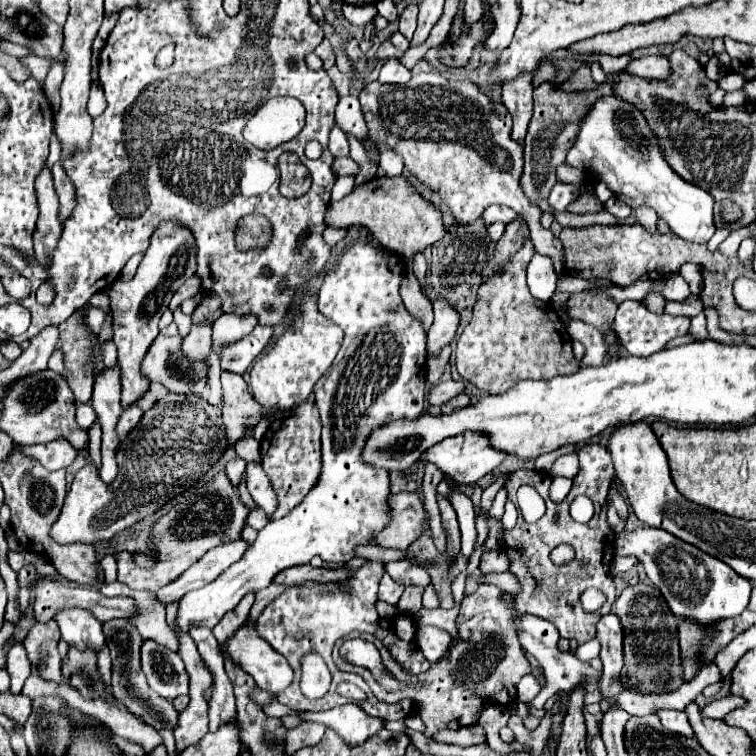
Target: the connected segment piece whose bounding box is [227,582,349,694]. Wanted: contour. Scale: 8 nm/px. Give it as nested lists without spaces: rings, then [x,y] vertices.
[[[301,582],[301,584],[293,584],[293,586],[285,586],[285,584],[271,584],[269,588],[263,588],[261,592],[257,592],[257,598],[255,598],[255,604],[251,608],[251,614],[249,614],[249,622],[245,626],[241,626],[235,636],[227,642],[227,654],[233,658],[235,664],[239,664],[245,672],[249,672],[255,680],[255,684],[261,688],[261,690],[267,690],[271,694],[279,694],[283,692],[285,688],[289,688],[289,684],[293,682],[293,668],[287,664],[287,660],[275,652],[257,632],[255,632],[255,620],[257,616],[261,614],[261,608],[265,608],[269,602],[273,602],[277,596],[281,596],[283,592],[287,592],[289,588],[315,588],[317,592],[335,592],[335,590],[349,590],[347,586],[343,584],[337,584],[337,582],[329,582],[329,584],[323,584],[323,582]]]

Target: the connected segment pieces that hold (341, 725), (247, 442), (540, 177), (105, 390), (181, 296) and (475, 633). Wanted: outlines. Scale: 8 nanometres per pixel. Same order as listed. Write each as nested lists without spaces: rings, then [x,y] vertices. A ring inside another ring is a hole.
[[[353,702],[335,706],[325,712],[304,711],[298,717],[303,722],[321,722],[333,728],[341,738],[345,738],[345,744],[349,746],[363,744],[369,736],[385,728],[385,718],[369,716],[359,704]]]
[[[245,426],[245,434],[237,440],[239,446],[235,446],[235,452],[239,454],[239,458],[243,460],[255,460],[255,462],[261,462],[259,458],[259,442],[253,438],[253,428],[251,426]]]
[[[545,82],[533,90],[533,116],[529,122],[529,130],[525,136],[525,170],[521,176],[521,190],[531,200],[531,204],[539,204],[549,198],[557,182],[557,166],[565,164],[565,156],[573,146],[573,138],[579,128],[579,120],[585,116],[585,110],[605,94],[613,94],[609,82],[603,82],[597,90],[589,92],[563,92],[561,88]]]
[[[117,364],[113,368],[105,368],[101,374],[95,376],[91,404],[97,412],[101,430],[103,430],[103,444],[101,444],[101,480],[113,482],[117,476],[117,462],[115,450],[119,446],[119,436],[115,434],[115,424],[121,414],[121,372],[117,372]]]
[[[192,276],[174,292],[168,308],[173,312],[183,302],[184,299],[191,298],[202,291],[203,289],[201,288],[199,279],[196,276]]]
[[[479,586],[477,592],[463,598],[457,618],[461,640],[451,644],[449,656],[431,664],[431,670],[417,678],[415,684],[425,682],[423,688],[405,694],[419,706],[417,712],[425,724],[427,736],[445,728],[459,730],[461,726],[473,724],[475,714],[483,704],[509,704],[517,698],[517,682],[521,676],[531,672],[529,660],[525,658],[517,638],[513,612],[503,608],[499,594],[499,590]]]

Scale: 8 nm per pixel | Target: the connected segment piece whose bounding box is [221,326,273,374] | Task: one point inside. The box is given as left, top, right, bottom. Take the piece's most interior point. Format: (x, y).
(238, 357)

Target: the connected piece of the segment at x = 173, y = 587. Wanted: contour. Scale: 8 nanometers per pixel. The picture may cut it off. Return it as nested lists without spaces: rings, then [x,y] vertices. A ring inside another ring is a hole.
[[[237,538],[233,542],[225,542],[221,546],[211,548],[201,560],[197,560],[197,564],[187,568],[175,582],[161,588],[157,592],[159,600],[165,604],[175,602],[175,600],[181,600],[183,594],[197,590],[197,588],[203,588],[205,584],[215,580],[221,572],[225,572],[231,564],[241,560],[241,556],[247,550],[249,550],[249,542],[243,538]]]

